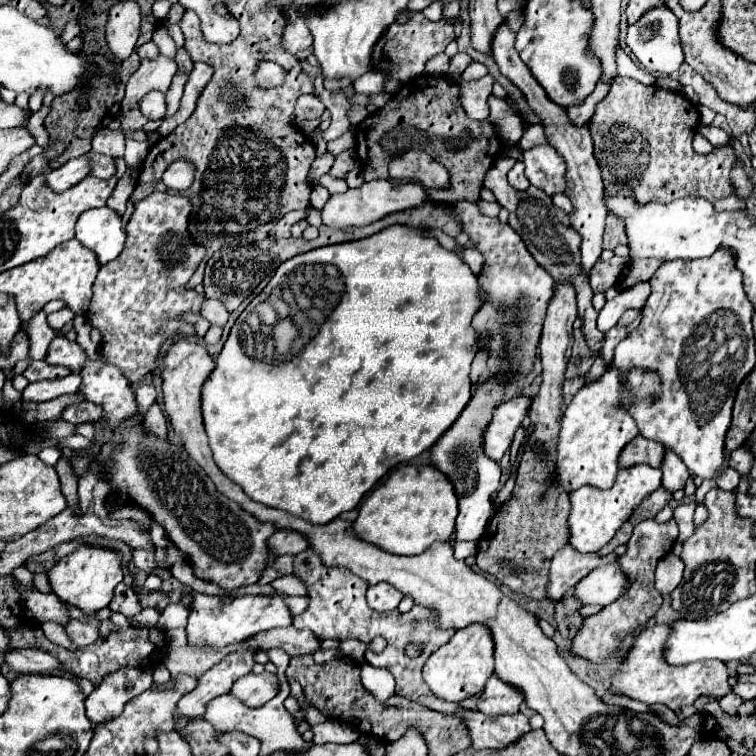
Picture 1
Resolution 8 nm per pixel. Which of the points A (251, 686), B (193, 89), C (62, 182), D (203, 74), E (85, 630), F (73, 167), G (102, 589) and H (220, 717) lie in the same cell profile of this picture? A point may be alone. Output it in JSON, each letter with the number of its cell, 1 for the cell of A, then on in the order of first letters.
{"A":1,"B":2,"C":3,"D":2,"E":4,"F":3,"G":5,"H":6}

